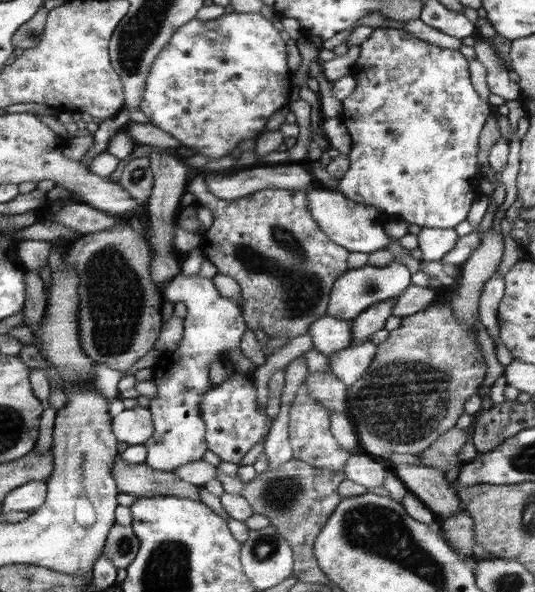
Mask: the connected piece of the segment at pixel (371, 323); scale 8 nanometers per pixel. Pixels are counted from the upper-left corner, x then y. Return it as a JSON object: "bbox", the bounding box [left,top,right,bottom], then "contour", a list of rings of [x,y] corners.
{"bbox":[351,299,394,345],"contour":[[[387,299],[359,313],[351,323],[351,345],[367,342],[373,333],[384,328],[394,302],[394,299]]]}

